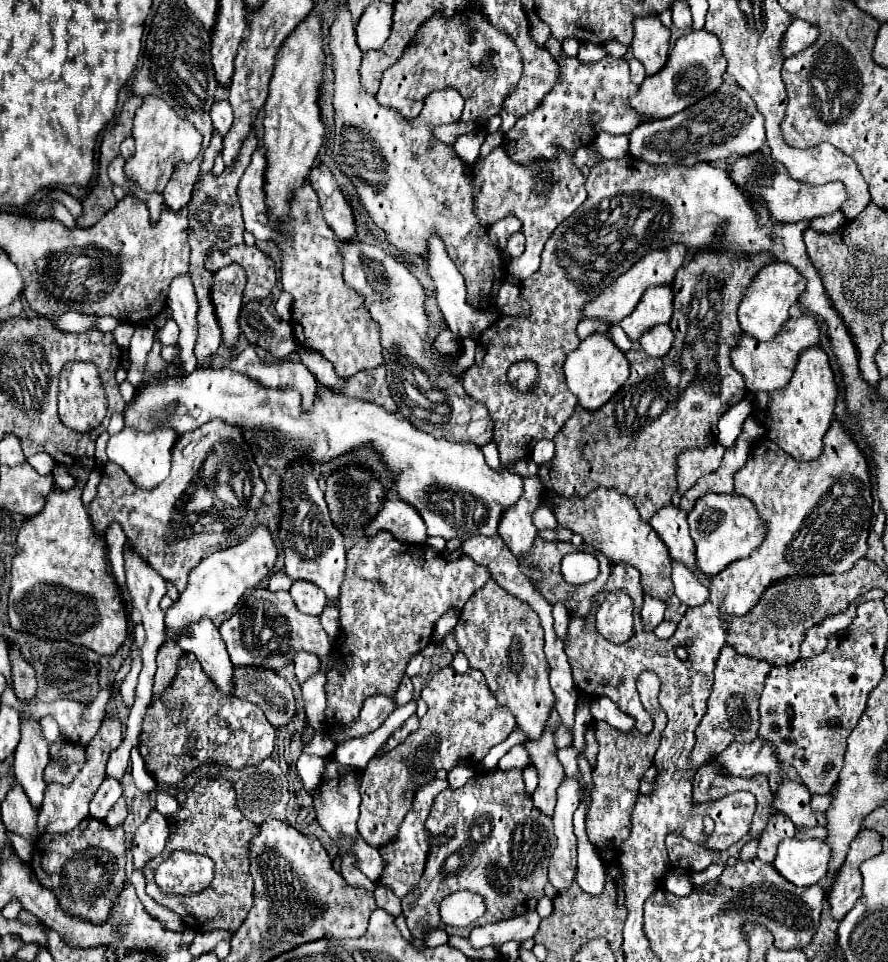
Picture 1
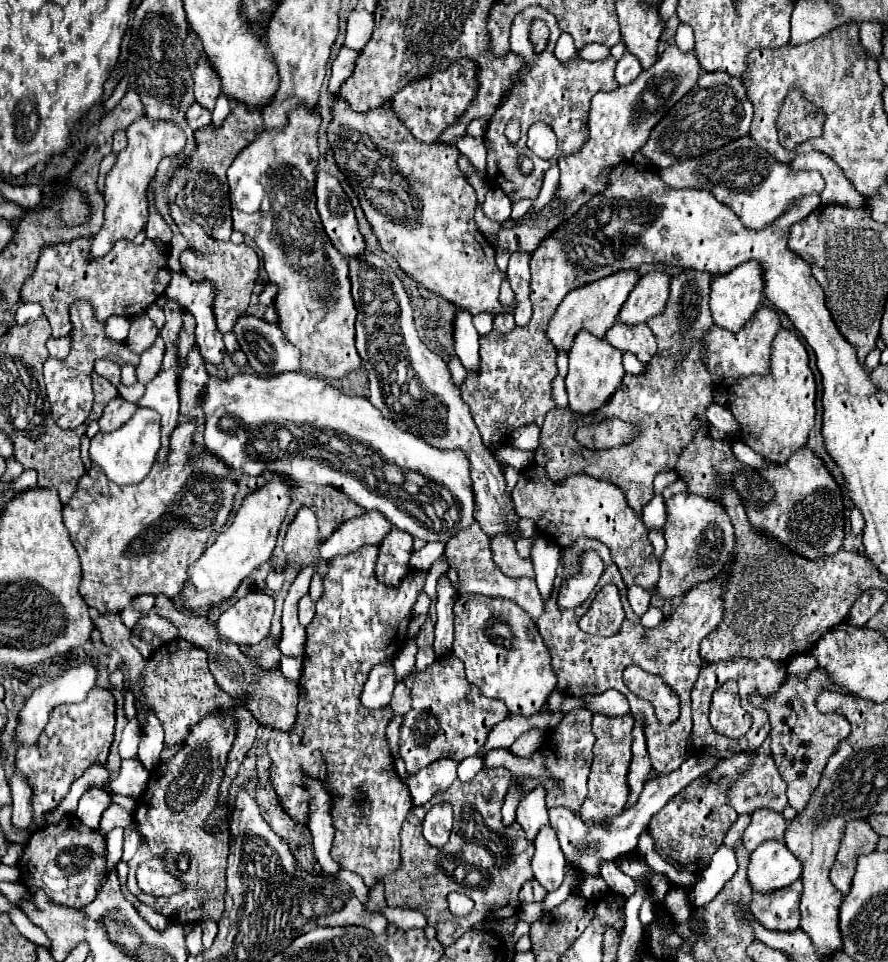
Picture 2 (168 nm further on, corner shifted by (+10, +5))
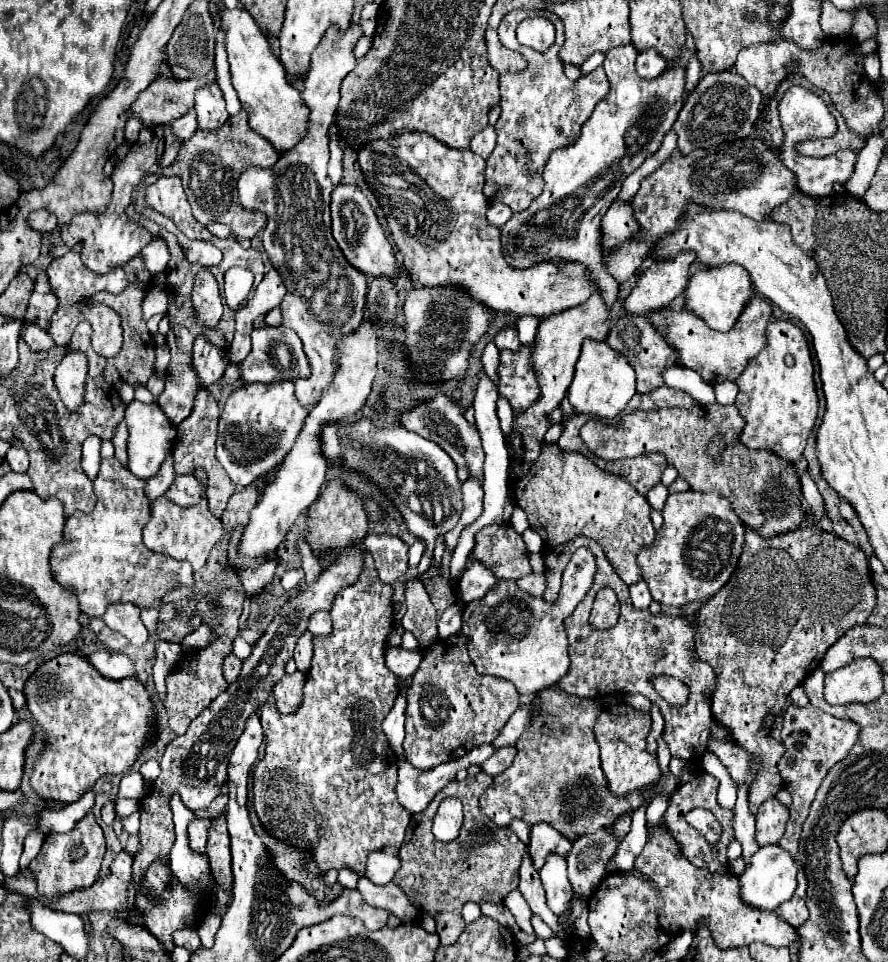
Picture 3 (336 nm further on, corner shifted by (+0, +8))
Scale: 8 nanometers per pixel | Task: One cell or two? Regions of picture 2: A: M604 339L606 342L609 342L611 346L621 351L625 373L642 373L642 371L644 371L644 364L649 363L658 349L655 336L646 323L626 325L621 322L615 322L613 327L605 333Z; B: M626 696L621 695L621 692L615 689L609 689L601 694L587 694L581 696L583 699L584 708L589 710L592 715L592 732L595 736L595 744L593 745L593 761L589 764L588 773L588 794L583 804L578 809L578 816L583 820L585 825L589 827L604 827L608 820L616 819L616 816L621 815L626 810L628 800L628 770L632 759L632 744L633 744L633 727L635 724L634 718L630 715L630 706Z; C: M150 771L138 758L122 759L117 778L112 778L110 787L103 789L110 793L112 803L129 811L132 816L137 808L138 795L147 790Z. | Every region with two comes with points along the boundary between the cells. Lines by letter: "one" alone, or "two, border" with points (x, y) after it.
A: two, border (621, 352), (628, 350), (643, 364)
B: two, border (629, 714), (624, 713), (615, 717), (597, 713), (592, 715)
C: two, border (110, 793), (117, 792), (131, 795), (136, 799)

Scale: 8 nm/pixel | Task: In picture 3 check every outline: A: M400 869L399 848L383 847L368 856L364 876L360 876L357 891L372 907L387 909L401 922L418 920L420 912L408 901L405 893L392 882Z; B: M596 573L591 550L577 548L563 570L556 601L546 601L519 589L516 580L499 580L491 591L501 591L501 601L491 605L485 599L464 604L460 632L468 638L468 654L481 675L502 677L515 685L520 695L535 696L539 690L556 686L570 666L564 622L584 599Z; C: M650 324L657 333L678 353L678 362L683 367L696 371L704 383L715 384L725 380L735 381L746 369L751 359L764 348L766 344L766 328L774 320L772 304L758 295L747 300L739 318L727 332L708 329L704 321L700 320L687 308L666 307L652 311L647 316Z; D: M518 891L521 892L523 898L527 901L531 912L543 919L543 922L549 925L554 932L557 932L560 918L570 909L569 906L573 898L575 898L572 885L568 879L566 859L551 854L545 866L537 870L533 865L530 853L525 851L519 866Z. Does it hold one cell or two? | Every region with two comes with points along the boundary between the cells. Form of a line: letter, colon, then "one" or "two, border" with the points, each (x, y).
A: two, border (364, 876), (376, 884), (391, 882)
B: one
C: one
D: two, border (540, 870), (539, 878), (544, 889), (546, 905), (559, 918)

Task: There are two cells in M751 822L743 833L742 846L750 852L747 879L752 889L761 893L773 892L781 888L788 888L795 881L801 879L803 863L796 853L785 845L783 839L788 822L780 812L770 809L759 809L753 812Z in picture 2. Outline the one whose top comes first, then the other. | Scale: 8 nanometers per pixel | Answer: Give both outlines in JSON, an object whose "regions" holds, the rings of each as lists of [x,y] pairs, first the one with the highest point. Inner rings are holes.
{"regions":[[[[759,809],[753,812],[751,822],[743,833],[742,846],[750,853],[766,840],[782,841],[788,822],[780,812],[770,809]]],[[[766,840],[750,853],[747,879],[761,893],[788,888],[801,879],[803,863],[784,841]]]]}

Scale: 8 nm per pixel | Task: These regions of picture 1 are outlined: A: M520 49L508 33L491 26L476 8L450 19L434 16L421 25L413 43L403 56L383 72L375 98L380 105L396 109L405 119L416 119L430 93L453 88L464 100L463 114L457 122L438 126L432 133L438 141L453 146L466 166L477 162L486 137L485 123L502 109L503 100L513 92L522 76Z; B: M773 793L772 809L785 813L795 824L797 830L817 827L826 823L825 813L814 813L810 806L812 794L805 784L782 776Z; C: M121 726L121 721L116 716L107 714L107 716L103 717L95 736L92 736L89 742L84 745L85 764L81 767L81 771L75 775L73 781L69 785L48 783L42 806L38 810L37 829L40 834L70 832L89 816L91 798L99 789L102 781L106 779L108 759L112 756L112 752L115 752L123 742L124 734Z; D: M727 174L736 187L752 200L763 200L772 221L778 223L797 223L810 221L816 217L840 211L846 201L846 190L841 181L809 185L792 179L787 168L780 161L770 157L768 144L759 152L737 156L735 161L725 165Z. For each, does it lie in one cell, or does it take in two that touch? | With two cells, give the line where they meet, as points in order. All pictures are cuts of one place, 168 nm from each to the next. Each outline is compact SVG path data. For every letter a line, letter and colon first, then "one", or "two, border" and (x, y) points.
A: two, border (484, 130), (465, 132), (452, 145)
B: one
C: one
D: one

